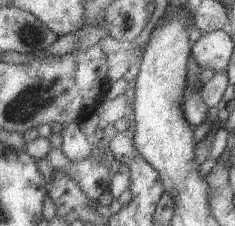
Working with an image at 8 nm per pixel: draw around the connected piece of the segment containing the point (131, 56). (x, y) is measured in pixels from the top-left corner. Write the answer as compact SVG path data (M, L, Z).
M114 38L99 40L108 54L109 72L111 82L116 82L126 76L126 72L132 68L134 60L140 52L144 52L146 45L142 46L135 41L121 41Z

